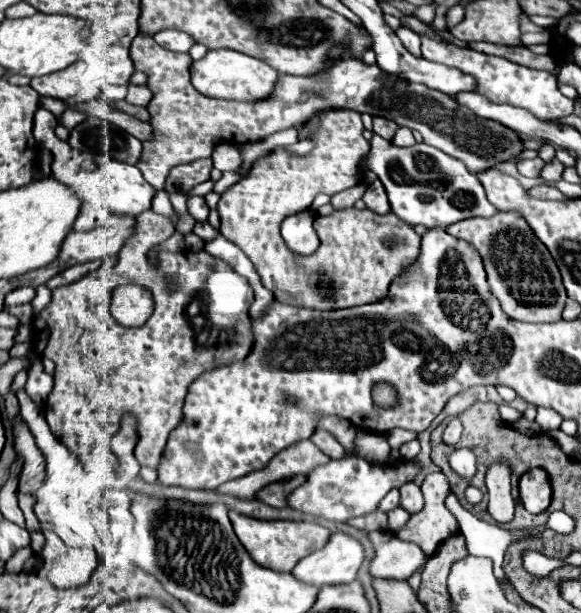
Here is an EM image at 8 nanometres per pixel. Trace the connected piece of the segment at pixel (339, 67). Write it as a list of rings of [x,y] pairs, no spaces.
[[[139,33],[133,39],[131,59],[135,69],[147,75],[147,87],[153,93],[153,99],[147,105],[151,113],[153,137],[143,141],[137,169],[155,189],[163,189],[165,173],[169,173],[173,165],[211,157],[213,147],[219,141],[231,145],[261,141],[273,131],[301,127],[315,113],[331,107],[345,107],[359,113],[389,117],[401,127],[417,129],[423,135],[423,143],[463,161],[471,173],[479,173],[479,169],[491,169],[495,163],[511,159],[523,149],[517,133],[503,129],[503,125],[497,125],[495,121],[481,121],[479,117],[473,117],[473,113],[461,109],[451,95],[419,83],[405,83],[399,77],[389,77],[377,65],[365,65],[361,59],[345,57],[313,77],[279,75],[273,93],[259,101],[227,101],[201,95],[191,85],[189,65],[193,59],[189,53],[173,53],[163,49],[147,33]]]

